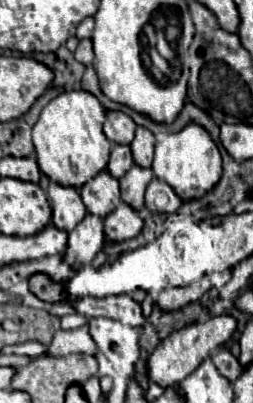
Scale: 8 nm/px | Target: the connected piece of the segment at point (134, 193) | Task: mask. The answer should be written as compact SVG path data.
M134 164L126 176L120 178L120 190L122 190L122 200L128 202L132 208L142 210L144 208L144 192L154 178L152 168L138 168Z

